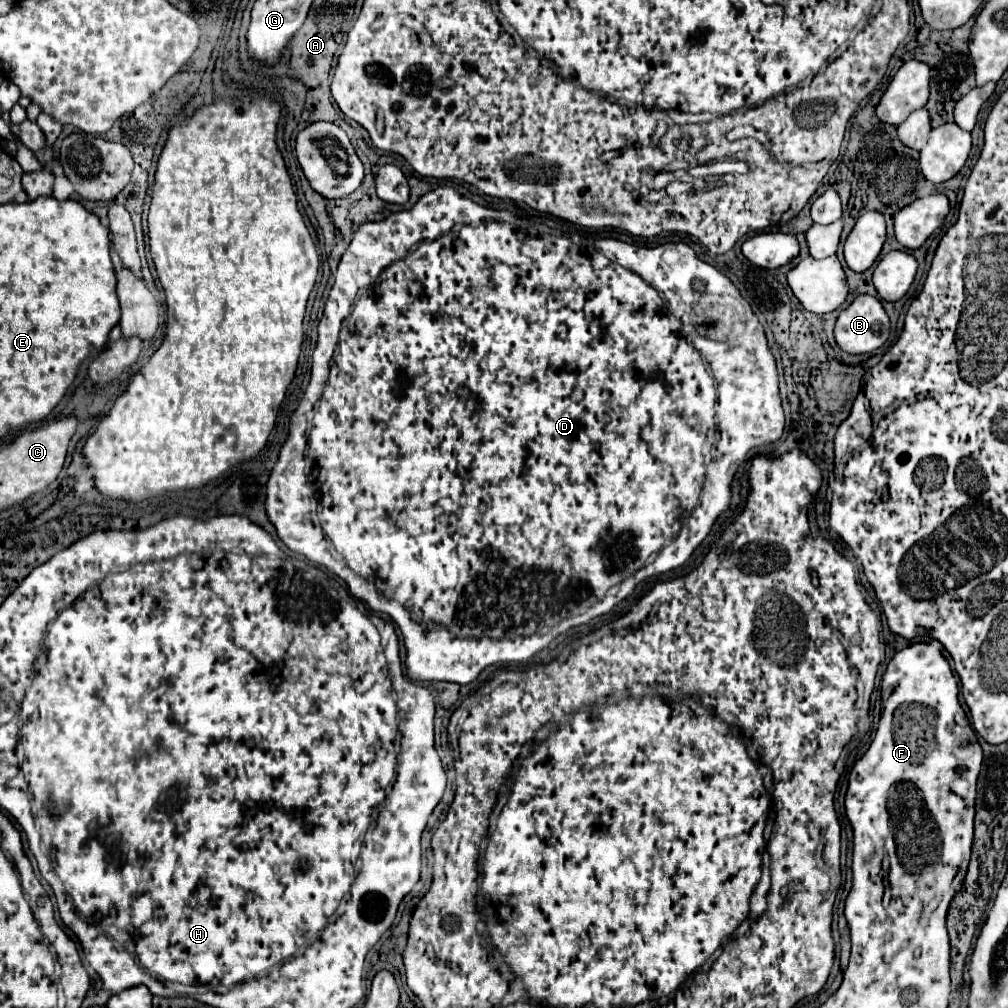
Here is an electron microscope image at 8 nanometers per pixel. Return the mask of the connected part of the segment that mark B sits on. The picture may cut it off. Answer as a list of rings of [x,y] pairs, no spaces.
[[[872,295],[856,297],[840,315],[834,327],[836,343],[846,353],[872,353],[890,335],[890,319]]]

